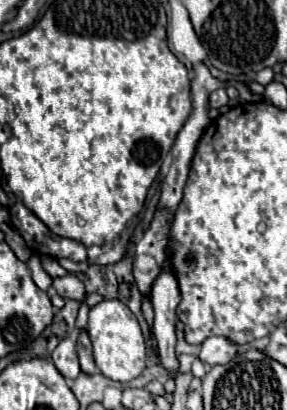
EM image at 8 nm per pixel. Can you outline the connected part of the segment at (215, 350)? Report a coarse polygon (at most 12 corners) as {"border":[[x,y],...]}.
{"border":[[209,337],[199,359],[205,365],[227,365],[237,345],[225,337]]}

